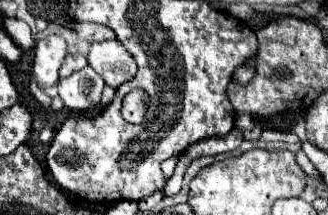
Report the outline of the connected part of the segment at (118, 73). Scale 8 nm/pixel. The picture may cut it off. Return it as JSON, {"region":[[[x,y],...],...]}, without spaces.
{"region":[[[118,39],[92,43],[88,63],[104,79],[104,83],[114,89],[136,75],[136,61]]]}

